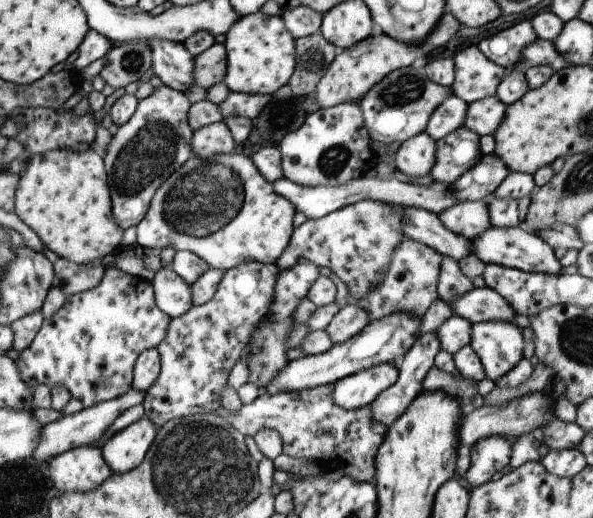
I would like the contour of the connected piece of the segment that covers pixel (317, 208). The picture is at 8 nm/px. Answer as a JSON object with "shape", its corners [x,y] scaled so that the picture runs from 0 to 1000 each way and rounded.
{"shape":[[[607,340],[602,346],[582,351],[578,357],[558,361],[553,357],[540,357],[535,361],[511,361],[482,344],[464,347],[459,353],[460,369],[486,384],[497,402],[497,409],[509,409],[518,423],[535,423],[555,409],[570,405],[578,398],[592,396],[609,386],[644,388],[658,396],[676,396],[678,400],[702,400],[703,403],[715,403],[717,407],[740,415],[766,398],[771,382],[757,365],[759,357],[728,349],[722,359],[702,357],[693,353],[675,351],[663,342],[656,346],[639,346],[637,342],[617,344]]]}

